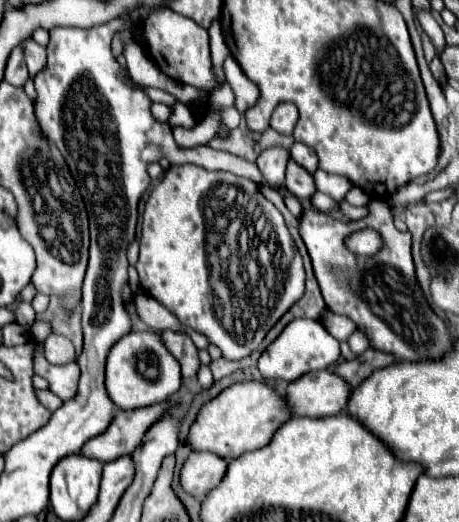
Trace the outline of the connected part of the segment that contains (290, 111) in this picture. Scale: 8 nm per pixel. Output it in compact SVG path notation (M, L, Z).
M285 102L285 104L279 104L271 116L271 128L281 132L281 134L291 134L295 124L299 120L299 112L297 112L297 106L291 104L291 102Z

